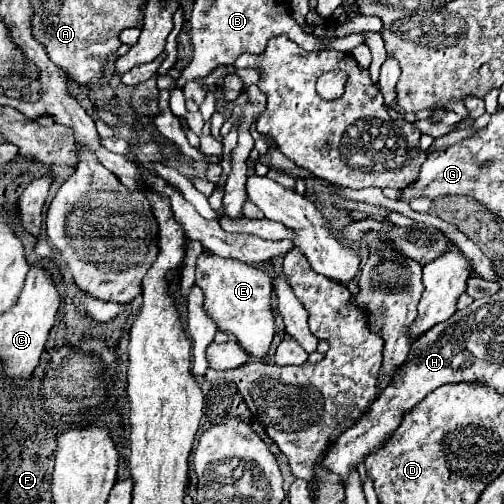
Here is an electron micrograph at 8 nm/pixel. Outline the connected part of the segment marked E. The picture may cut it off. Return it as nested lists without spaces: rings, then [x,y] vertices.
[[[201,253],[197,261],[197,279],[195,283],[205,295],[203,309],[211,317],[219,331],[231,333],[237,343],[257,359],[267,359],[273,335],[275,335],[275,317],[271,309],[271,279],[241,261],[217,257],[213,253]]]

